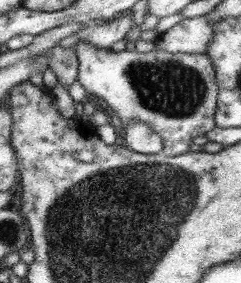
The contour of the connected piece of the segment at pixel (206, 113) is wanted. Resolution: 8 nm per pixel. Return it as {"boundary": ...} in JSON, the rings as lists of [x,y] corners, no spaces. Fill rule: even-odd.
{"boundary":[[[80,42],[73,47],[78,55],[77,81],[86,89],[89,98],[96,102],[106,101],[122,123],[142,122],[152,126],[152,130],[162,137],[162,154],[171,157],[186,154],[190,152],[193,138],[205,136],[207,132],[217,127],[215,113],[219,86],[214,64],[206,53],[172,53],[166,49],[156,48],[139,52],[132,46],[124,52],[115,52],[108,48],[94,48],[88,42]]]}

